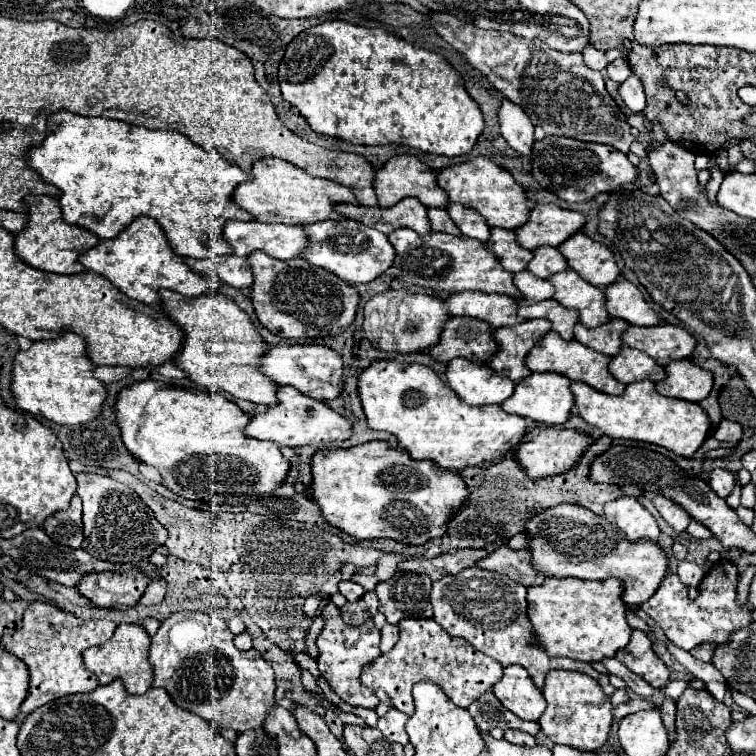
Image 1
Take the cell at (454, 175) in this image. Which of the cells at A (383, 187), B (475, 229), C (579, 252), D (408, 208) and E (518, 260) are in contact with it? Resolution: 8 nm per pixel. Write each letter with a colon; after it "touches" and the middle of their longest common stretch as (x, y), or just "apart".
A: touches (442, 188)
B: touches (474, 210)
C: apart
D: apart
E: touches (502, 228)

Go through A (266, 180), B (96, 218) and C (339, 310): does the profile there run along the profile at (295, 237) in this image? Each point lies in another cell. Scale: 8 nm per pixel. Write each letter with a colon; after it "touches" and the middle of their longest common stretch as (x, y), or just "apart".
A: touches (276, 223)
B: touches (223, 228)
C: touches (273, 256)

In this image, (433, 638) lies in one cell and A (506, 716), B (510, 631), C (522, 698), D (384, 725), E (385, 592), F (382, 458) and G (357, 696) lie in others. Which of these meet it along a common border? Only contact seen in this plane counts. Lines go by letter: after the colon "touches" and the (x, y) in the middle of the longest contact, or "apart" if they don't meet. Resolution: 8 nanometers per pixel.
A: touches (477, 698)
B: touches (468, 642)
C: touches (498, 679)
D: touches (400, 710)
E: touches (414, 618)
F: apart
G: touches (360, 675)

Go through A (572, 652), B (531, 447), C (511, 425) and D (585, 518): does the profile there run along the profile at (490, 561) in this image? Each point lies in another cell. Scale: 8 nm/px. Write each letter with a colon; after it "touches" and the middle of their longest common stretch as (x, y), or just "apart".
A: touches (537, 584)
B: apart
C: apart
D: touches (532, 565)

